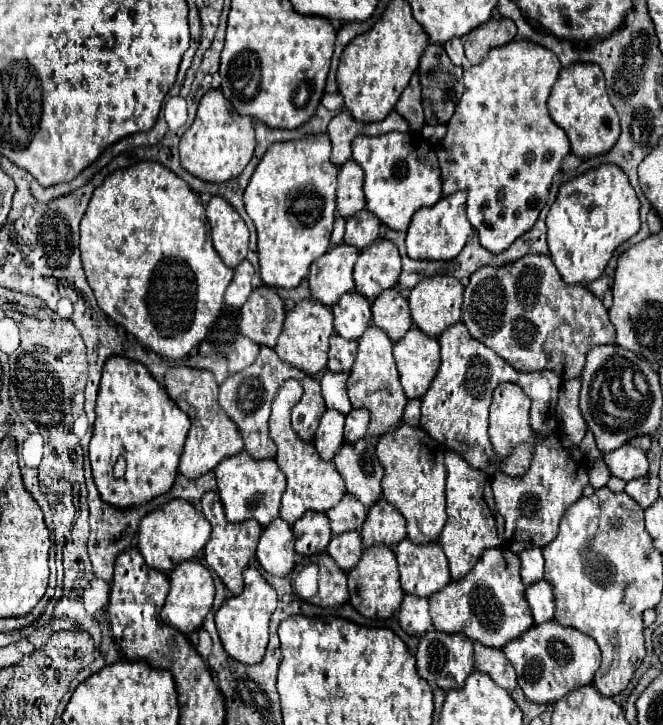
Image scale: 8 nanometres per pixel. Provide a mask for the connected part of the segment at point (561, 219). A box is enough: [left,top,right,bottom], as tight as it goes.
[546,164,640,284]

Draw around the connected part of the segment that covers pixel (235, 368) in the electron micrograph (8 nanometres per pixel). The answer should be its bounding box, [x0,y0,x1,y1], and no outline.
[228,336,260,374]

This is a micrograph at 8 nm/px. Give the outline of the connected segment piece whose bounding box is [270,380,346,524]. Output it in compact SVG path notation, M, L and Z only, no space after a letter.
M288 380L276 394L276 400L272 402L272 416L270 416L270 436L278 446L276 464L280 466L280 470L286 476L286 482L288 482L288 488L282 496L282 506L280 506L280 516L288 524L294 524L306 510L326 512L346 494L344 480L338 476L334 464L324 462L318 456L314 444L300 440L296 436L296 432L292 430L290 412L292 412L292 406L296 406L296 402L300 400L300 396L302 396L302 386L296 380Z

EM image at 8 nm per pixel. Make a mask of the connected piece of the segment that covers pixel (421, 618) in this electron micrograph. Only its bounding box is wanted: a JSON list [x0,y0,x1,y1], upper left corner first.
[398,594,432,638]

